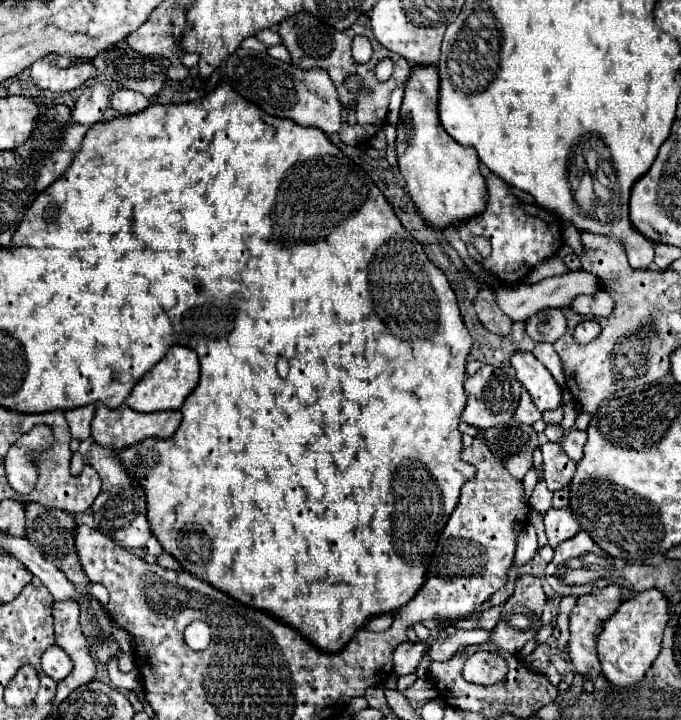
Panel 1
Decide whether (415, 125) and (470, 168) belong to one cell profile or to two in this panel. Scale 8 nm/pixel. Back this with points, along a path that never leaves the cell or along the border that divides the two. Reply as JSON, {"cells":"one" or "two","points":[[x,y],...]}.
{"cells":"one","points":[[451,152]]}

